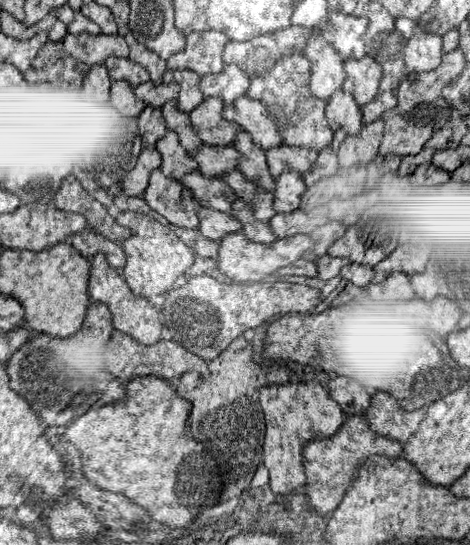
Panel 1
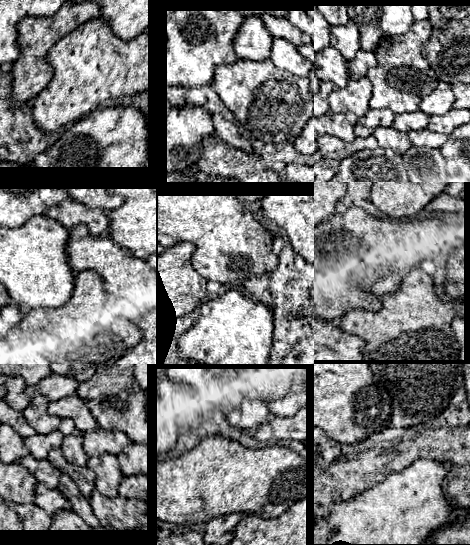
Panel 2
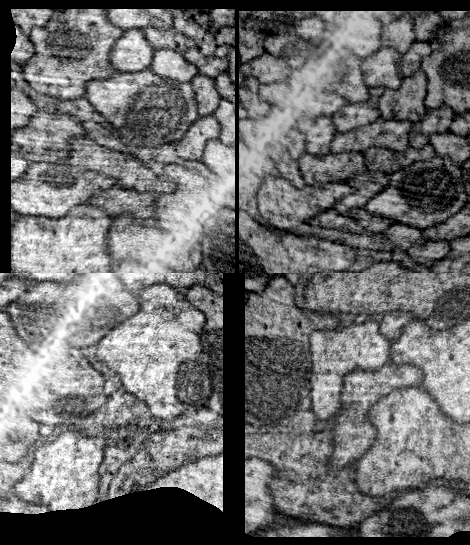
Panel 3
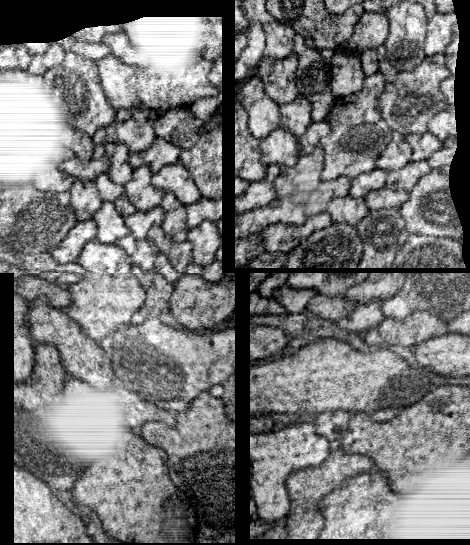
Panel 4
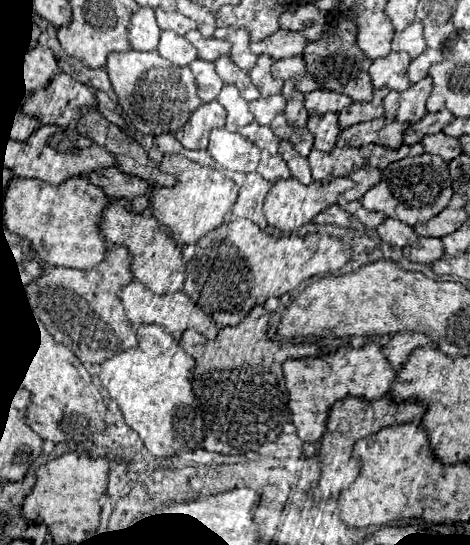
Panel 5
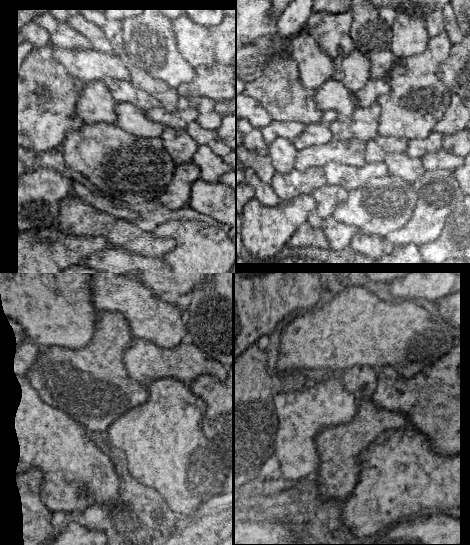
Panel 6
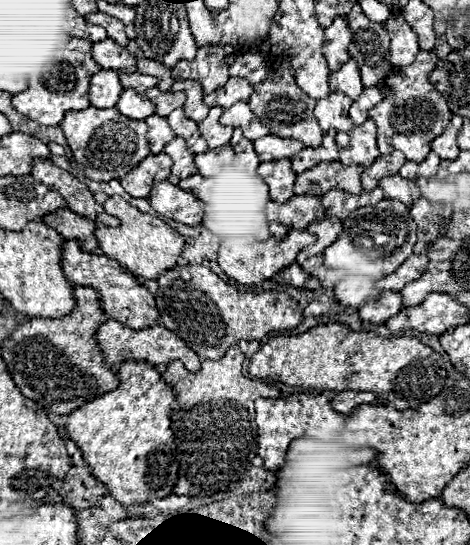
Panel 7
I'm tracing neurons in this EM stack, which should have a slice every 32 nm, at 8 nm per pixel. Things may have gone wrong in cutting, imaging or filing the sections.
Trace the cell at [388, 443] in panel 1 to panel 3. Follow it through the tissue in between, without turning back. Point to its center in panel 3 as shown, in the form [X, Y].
[361, 391]

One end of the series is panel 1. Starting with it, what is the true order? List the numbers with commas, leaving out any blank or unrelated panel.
1, 6, 4, 2, 3, 5, 7

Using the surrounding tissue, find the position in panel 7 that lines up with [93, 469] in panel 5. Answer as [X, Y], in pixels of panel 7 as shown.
[53, 524]

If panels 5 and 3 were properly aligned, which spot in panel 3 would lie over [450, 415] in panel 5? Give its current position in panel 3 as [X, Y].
[443, 379]

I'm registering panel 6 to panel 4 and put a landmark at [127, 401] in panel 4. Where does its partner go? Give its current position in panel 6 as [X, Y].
[187, 356]

